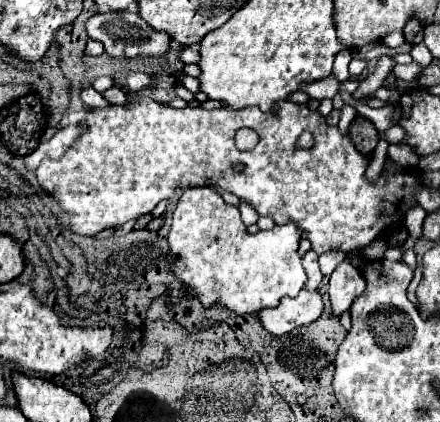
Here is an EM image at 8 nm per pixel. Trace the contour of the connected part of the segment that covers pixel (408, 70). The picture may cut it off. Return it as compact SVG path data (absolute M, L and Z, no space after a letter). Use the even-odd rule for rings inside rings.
M412 61L410 65L394 65L394 69L392 69L392 73L394 73L396 77L404 79L404 81L414 81L414 79L418 79L420 71L422 71L422 67L420 67L416 61Z

